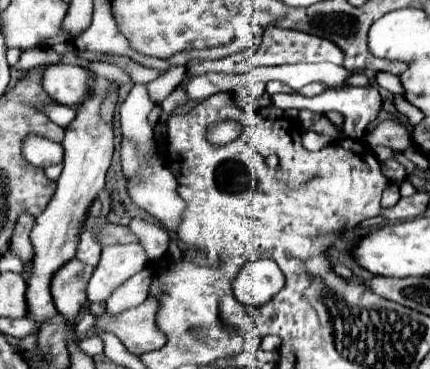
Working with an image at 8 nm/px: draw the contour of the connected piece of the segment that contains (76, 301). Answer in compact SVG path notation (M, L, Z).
M68 260L60 272L56 272L54 282L50 282L50 294L54 296L54 306L58 312L74 326L74 318L82 304L86 302L86 284L92 276L92 266L80 260Z

